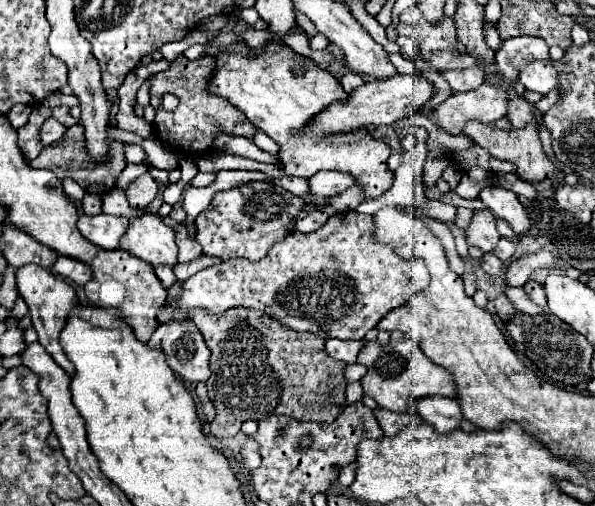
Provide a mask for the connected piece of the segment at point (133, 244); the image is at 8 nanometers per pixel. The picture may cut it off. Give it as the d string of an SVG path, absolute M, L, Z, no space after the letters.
M146 210L142 216L128 220L128 230L120 238L120 248L150 262L152 266L172 266L176 264L178 254L174 230L168 228L158 214L150 214Z

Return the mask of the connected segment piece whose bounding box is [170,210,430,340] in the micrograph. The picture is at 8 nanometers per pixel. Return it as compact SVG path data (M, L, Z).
M356 210L334 214L320 230L312 234L292 232L288 238L278 242L266 258L252 262L246 258L236 258L230 262L220 262L218 266L204 268L184 282L184 292L170 306L188 312L190 308L206 308L214 314L224 312L234 306L246 306L262 310L270 318L292 330L306 330L312 334L322 334L324 338L340 340L362 340L368 330L372 330L390 310L406 304L412 294L424 290L430 284L428 268L422 258L404 260L394 246L378 242L374 238L374 216L360 214Z

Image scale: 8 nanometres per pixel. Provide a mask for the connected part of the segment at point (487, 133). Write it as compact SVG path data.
M468 120L464 124L462 132L466 136L470 136L478 146L482 146L490 156L510 162L516 168L516 176L530 182L530 184L552 180L560 174L558 166L550 160L550 156L546 154L544 146L540 142L540 134L538 134L536 124L526 124L524 128L514 128L514 126L512 128L492 128L492 124L484 124L480 120Z

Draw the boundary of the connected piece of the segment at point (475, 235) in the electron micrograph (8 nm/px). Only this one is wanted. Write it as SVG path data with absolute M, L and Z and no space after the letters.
M480 210L480 216L472 216L472 222L464 230L464 234L468 246L478 246L482 252L492 252L500 240L496 218L490 210Z

